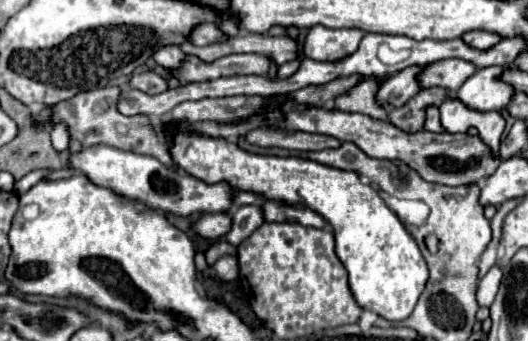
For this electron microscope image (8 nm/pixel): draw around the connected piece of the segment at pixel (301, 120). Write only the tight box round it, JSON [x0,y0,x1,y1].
[280,110,500,186]

